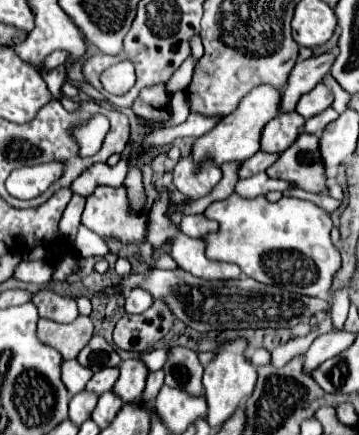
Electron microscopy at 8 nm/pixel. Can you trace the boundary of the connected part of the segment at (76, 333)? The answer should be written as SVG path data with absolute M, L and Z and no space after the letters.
M79 315L71 323L39 319L37 337L41 343L57 349L63 355L63 359L75 359L79 351L93 337L93 323L91 317L83 317L83 315Z

